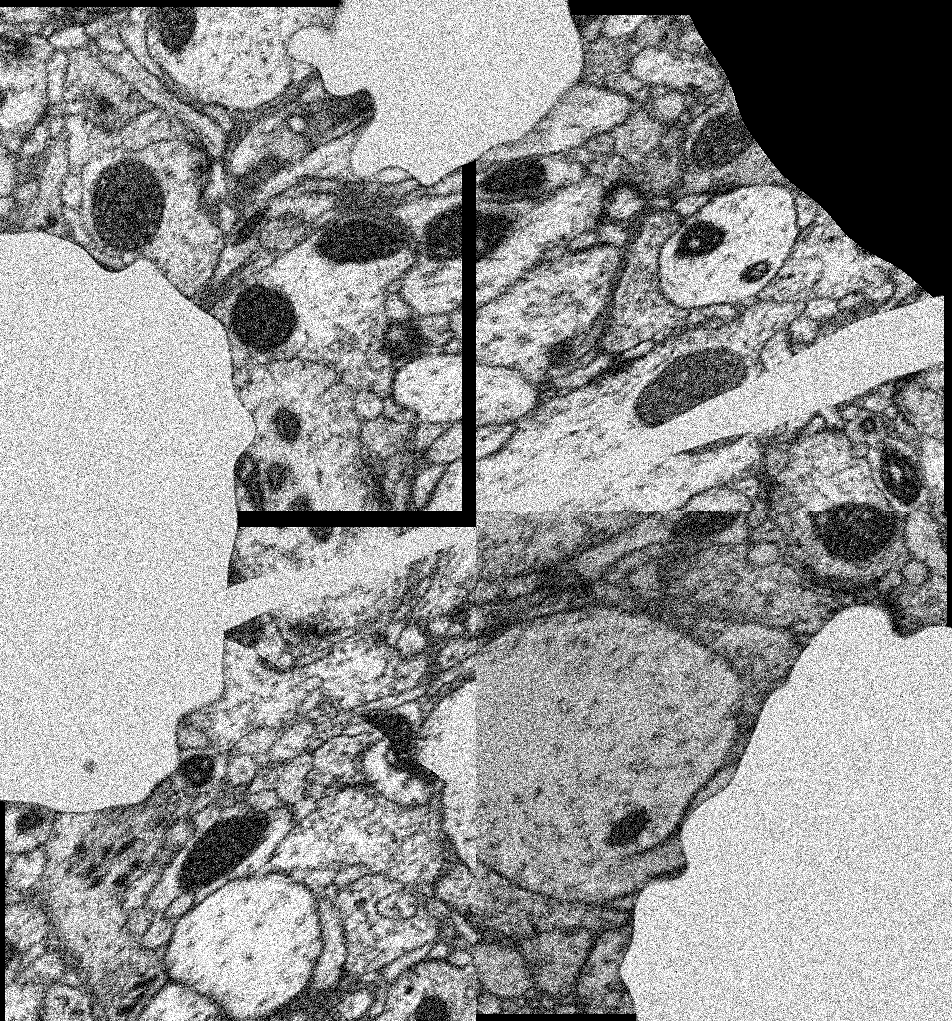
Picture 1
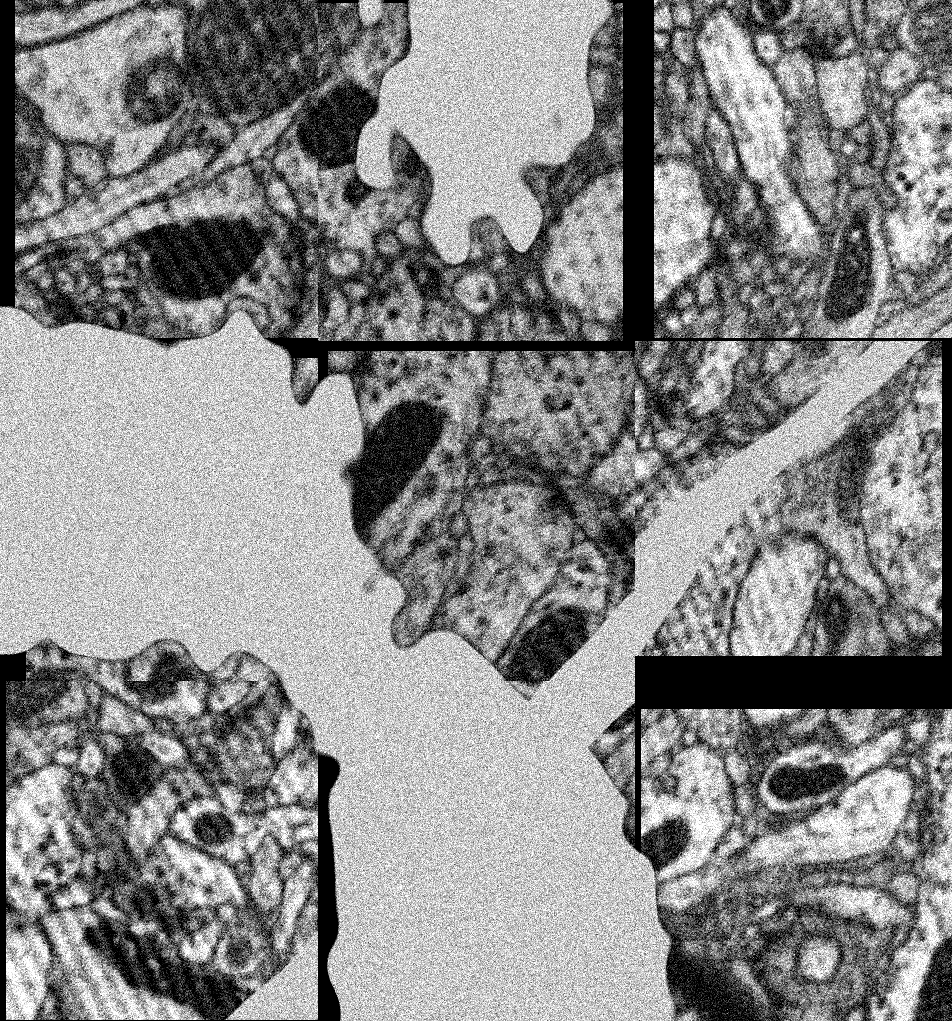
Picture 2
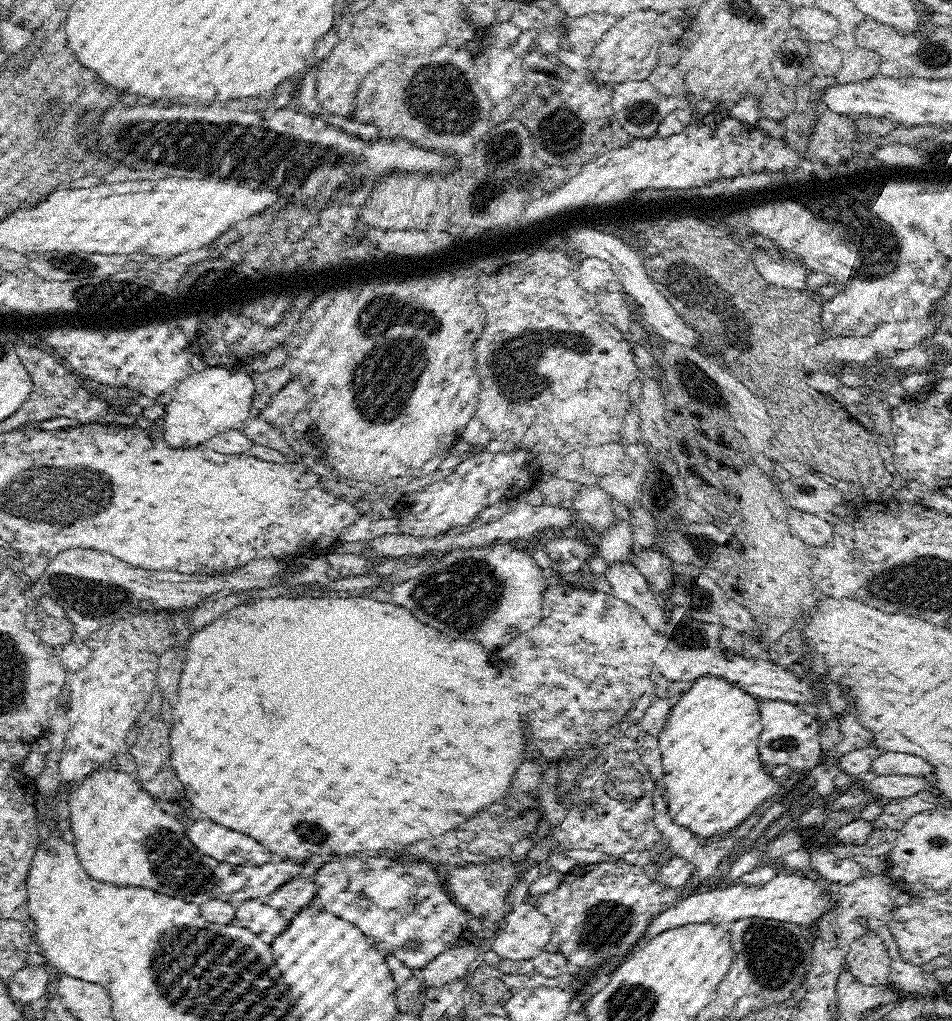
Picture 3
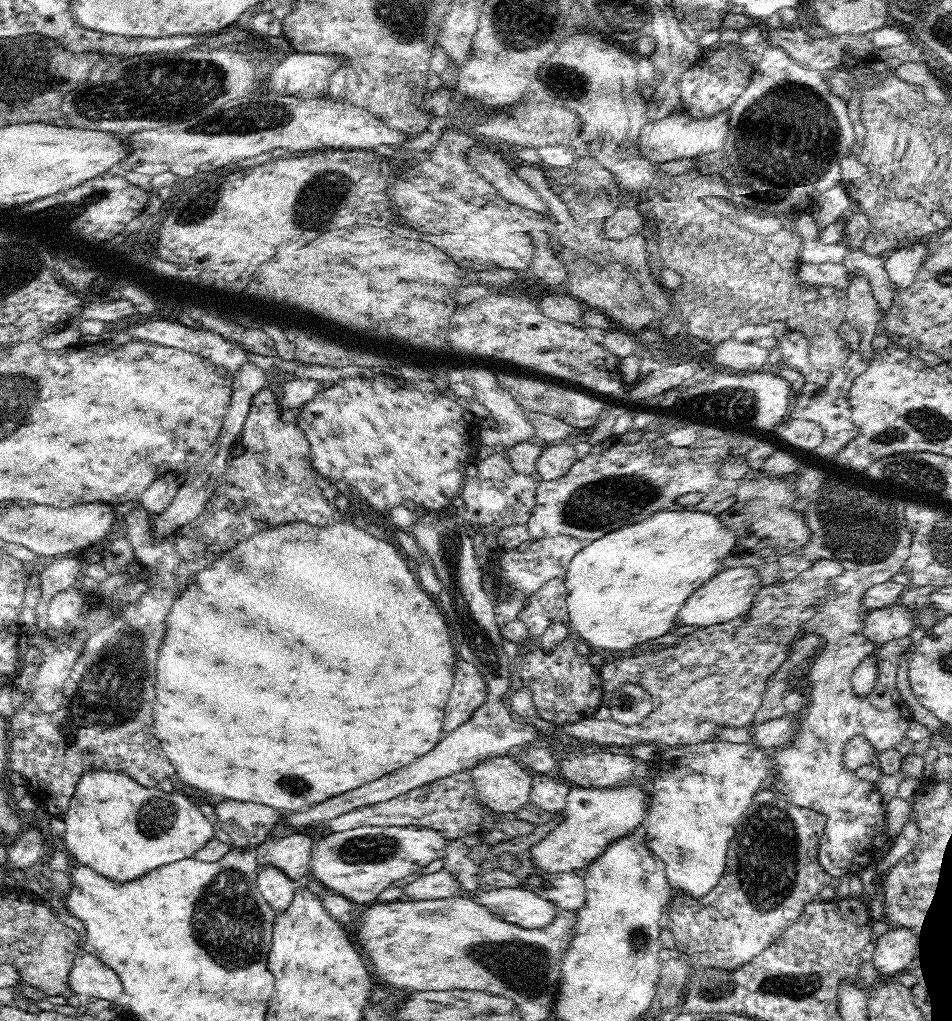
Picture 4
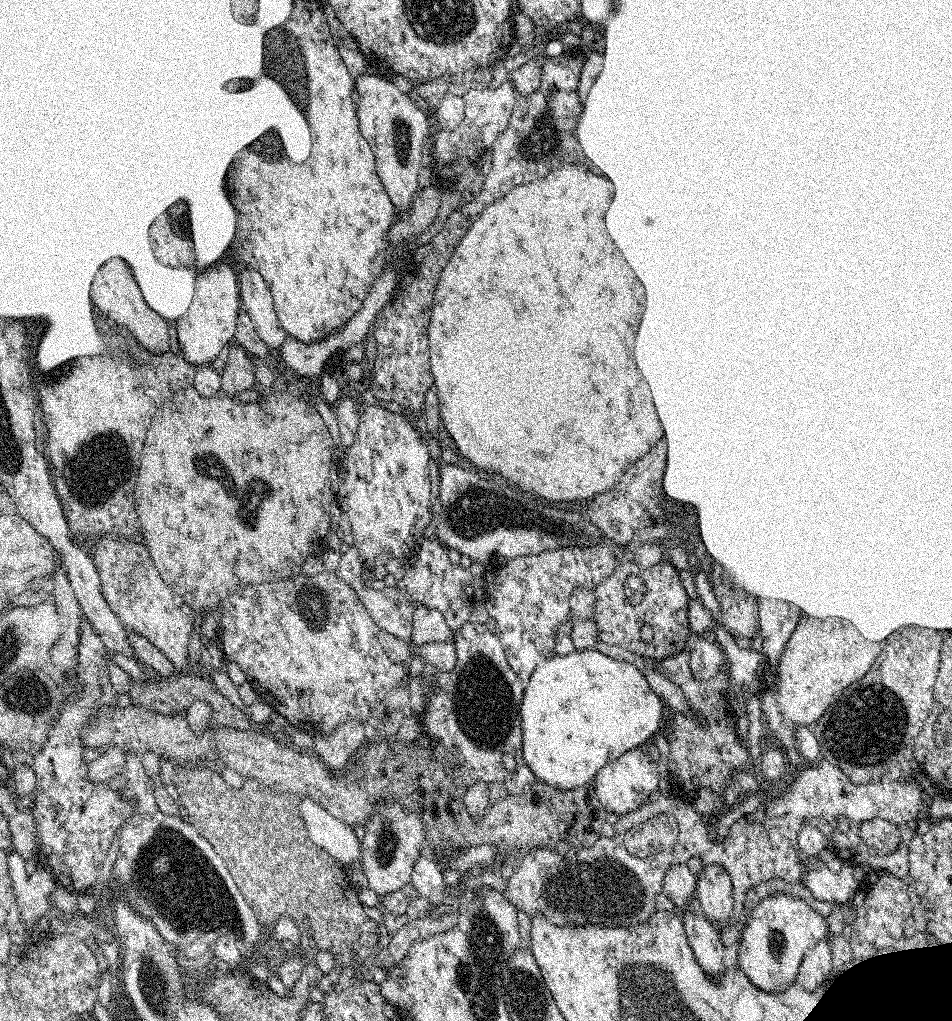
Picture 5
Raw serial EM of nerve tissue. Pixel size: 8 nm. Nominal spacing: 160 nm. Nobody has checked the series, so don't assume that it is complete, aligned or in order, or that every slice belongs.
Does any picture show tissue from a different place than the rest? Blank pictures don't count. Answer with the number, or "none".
2

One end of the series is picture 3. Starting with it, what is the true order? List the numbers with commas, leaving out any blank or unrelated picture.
3, 1, 5, 4

